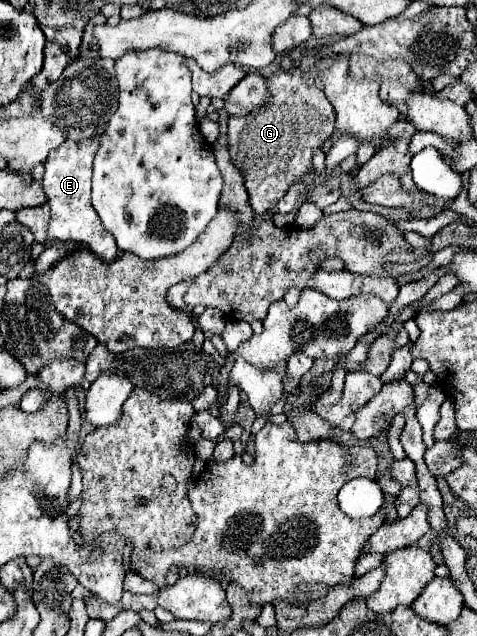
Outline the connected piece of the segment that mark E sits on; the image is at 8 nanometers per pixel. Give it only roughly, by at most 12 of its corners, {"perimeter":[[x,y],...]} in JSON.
{"perimeter":[[100,136],[66,140],[44,162],[48,240],[118,256],[90,202]]}

